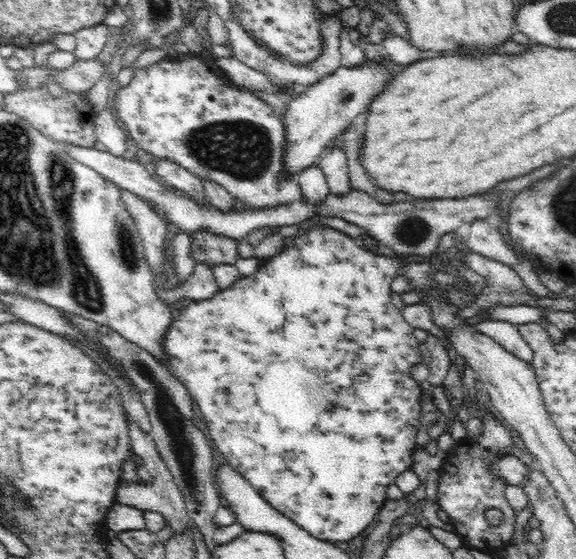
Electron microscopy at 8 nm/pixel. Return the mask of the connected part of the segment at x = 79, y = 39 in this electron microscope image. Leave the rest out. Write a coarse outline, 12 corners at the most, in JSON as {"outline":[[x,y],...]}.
{"outline":[[105,25],[74,34],[77,60],[92,60],[109,50],[113,39]]}

